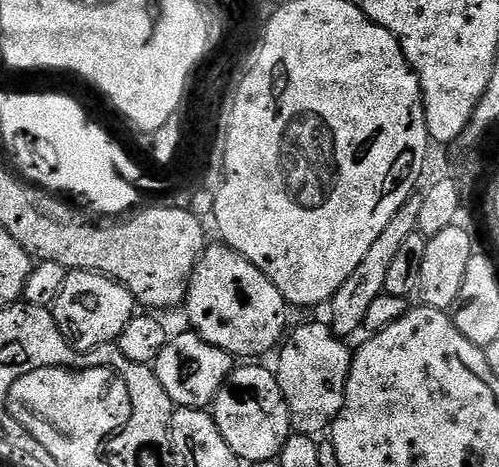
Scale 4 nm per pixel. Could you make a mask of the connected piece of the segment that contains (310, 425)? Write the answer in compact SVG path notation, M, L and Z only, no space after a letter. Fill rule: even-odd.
M325 322L302 323L285 336L278 355L276 374L280 393L288 405L291 428L299 435L318 437L329 432L334 418L344 409L348 373L354 351L345 338L335 335Z

